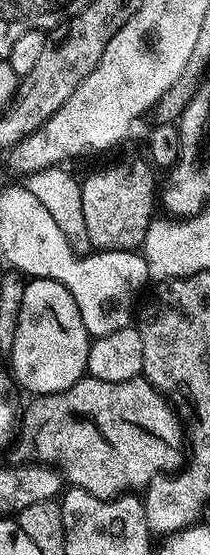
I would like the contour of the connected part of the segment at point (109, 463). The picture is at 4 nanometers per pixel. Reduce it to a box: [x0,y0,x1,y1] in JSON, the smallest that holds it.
[23,376,183,499]

